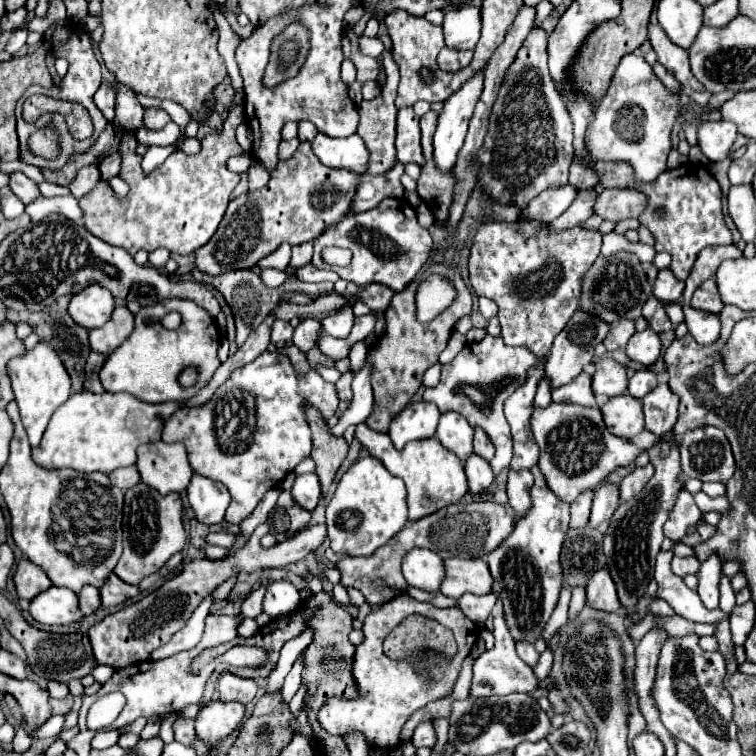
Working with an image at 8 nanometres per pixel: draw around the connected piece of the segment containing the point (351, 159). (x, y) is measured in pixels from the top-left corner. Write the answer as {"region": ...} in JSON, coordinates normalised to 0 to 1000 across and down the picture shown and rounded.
{"region":[[[419,176],[411,194],[414,194],[414,202],[422,208],[422,213],[433,221],[462,224],[475,230],[485,226],[488,200],[475,179],[464,179],[456,184],[440,184],[427,176]]]}

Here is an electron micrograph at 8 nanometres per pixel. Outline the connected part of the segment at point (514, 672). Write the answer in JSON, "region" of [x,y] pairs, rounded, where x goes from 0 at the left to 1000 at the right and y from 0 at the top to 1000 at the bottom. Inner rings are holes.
{"region":[[[665,811],[655,813],[652,840],[655,840],[655,858],[642,861],[626,877],[626,901],[623,901],[620,919],[623,922],[649,922],[649,919],[673,919],[673,917],[702,917],[705,911],[710,911],[710,896],[700,885],[700,880],[694,880],[694,874],[689,874],[681,864],[681,848],[673,837],[673,829],[668,827]]]}

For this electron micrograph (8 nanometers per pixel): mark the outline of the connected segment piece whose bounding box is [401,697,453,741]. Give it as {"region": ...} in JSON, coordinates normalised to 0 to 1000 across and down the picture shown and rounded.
{"region":[[[591,922],[591,925],[583,925],[583,927],[575,927],[575,930],[567,930],[565,935],[549,940],[541,954],[536,956],[533,967],[530,967],[530,980],[541,980],[546,975],[546,967],[554,956],[560,954],[567,954],[567,951],[578,951],[578,948],[594,948],[594,933],[599,933],[599,925]]]}

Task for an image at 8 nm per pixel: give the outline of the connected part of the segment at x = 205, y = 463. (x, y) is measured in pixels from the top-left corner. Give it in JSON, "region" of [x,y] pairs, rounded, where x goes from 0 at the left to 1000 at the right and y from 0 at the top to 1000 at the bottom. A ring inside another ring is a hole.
{"region":[[[345,467],[337,478],[311,488],[306,499],[284,517],[279,530],[258,541],[234,544],[216,567],[218,586],[242,586],[247,591],[250,612],[258,626],[271,628],[282,636],[292,636],[306,652],[306,668],[298,679],[298,689],[306,694],[316,694],[324,684],[335,679],[348,655],[369,644],[380,626],[385,626],[409,599],[411,599],[411,567],[403,557],[401,533],[411,533],[422,538],[430,552],[438,552],[446,544],[446,517],[440,507],[425,501],[419,491],[409,491],[401,501],[393,501],[382,475],[369,467]]]}

